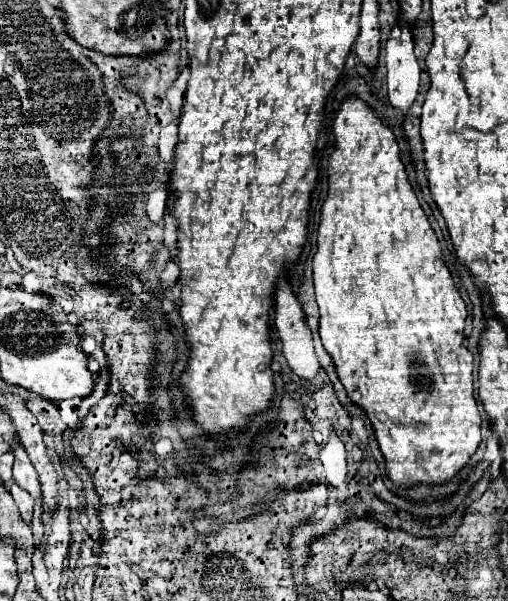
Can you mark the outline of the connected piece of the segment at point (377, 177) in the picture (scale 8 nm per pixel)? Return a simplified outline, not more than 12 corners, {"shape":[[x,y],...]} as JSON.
{"shape":[[348,94],[320,338],[396,486],[480,444],[466,304],[392,128]]}

